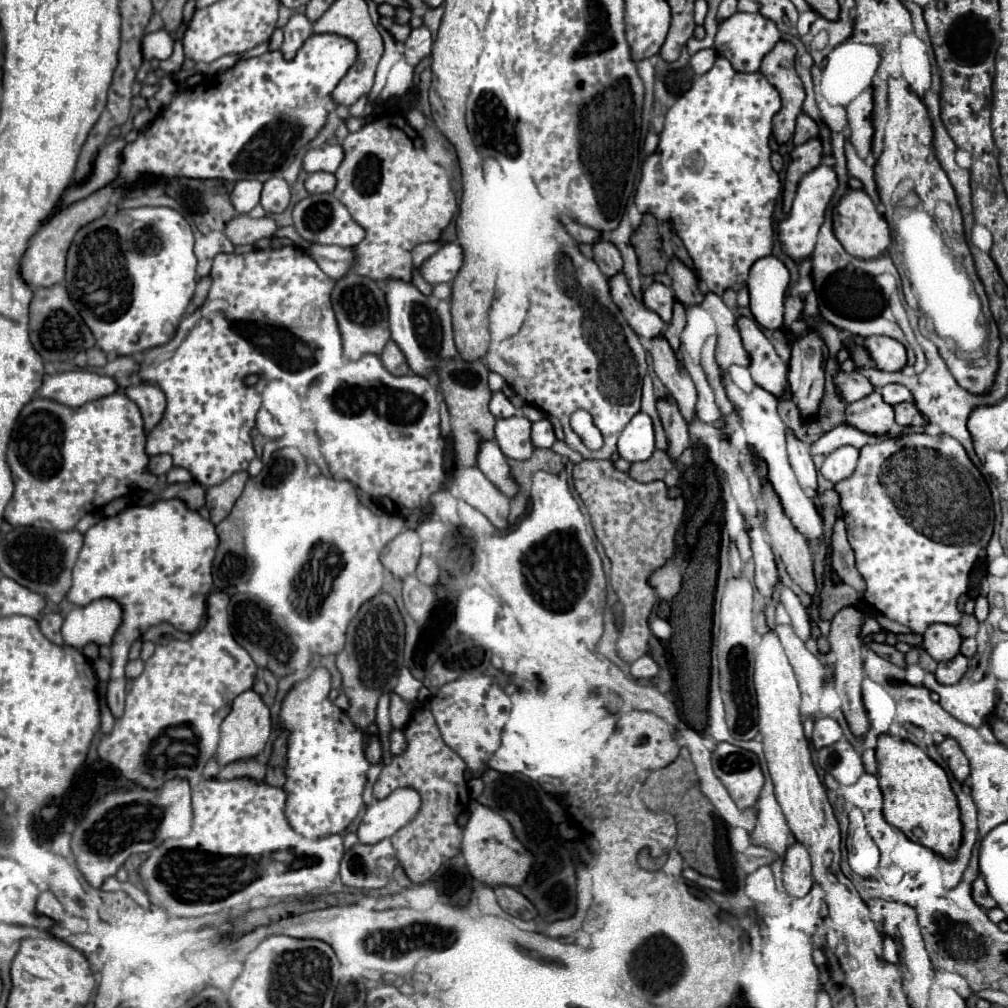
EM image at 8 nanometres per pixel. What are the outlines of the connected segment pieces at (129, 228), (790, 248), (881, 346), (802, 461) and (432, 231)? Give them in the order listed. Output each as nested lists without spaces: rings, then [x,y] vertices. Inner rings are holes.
[[[142,206],[120,210],[76,232],[66,258],[66,290],[104,352],[116,350],[120,356],[128,356],[172,340],[196,286],[196,256],[192,248],[192,228],[184,216],[172,208]]]
[[[818,166],[814,172],[808,172],[800,182],[798,182],[798,192],[794,196],[792,210],[786,218],[778,222],[778,240],[782,244],[782,252],[792,258],[796,264],[802,264],[806,258],[810,258],[814,246],[816,246],[816,236],[818,230],[824,222],[824,210],[838,186],[836,172],[830,166]]]
[[[870,336],[864,340],[864,348],[880,370],[896,372],[906,366],[906,348],[898,340],[888,336]]]
[[[786,428],[786,444],[788,444],[788,458],[800,486],[816,490],[816,468],[808,444],[798,440],[794,432],[790,432],[790,428]]]
[[[376,117],[358,132],[348,134],[342,142],[344,160],[334,174],[338,184],[332,194],[366,232],[364,240],[352,248],[352,270],[372,280],[410,280],[412,248],[422,242],[436,242],[458,210],[444,168],[422,162],[419,157],[423,149],[414,148],[414,139],[406,132],[406,120],[391,126],[393,117]]]

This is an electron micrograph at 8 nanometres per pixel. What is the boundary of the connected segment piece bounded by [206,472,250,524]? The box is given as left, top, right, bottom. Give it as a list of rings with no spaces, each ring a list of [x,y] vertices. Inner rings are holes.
[[[236,472],[226,482],[206,488],[206,508],[210,510],[212,524],[222,522],[230,514],[234,502],[240,498],[242,488],[248,478],[250,478],[248,472]]]

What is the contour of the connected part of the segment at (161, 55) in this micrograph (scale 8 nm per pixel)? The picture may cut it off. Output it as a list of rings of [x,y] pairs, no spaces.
[[[158,30],[152,34],[144,36],[144,44],[142,44],[142,54],[146,60],[166,60],[172,56],[172,48],[174,48],[174,40],[166,30]]]

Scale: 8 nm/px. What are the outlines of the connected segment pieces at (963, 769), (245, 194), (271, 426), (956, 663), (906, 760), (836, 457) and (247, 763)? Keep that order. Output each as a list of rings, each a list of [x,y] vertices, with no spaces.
[[[946,738],[942,744],[938,744],[938,752],[946,760],[952,776],[958,782],[964,782],[968,778],[968,774],[970,774],[970,766],[968,766],[968,758],[964,756],[958,742],[952,740],[952,738]]]
[[[238,180],[232,194],[230,194],[232,206],[236,208],[236,212],[248,214],[260,202],[260,192],[262,192],[262,182],[258,182],[258,180]]]
[[[266,408],[258,410],[258,414],[256,414],[256,428],[266,438],[282,436],[282,426],[274,420],[274,416],[270,416],[270,412],[266,412]]]
[[[958,654],[958,656],[954,656],[954,660],[938,662],[938,668],[936,668],[934,676],[940,684],[956,684],[964,676],[966,668],[968,668],[968,658]]]
[[[890,734],[878,736],[876,760],[878,786],[882,788],[884,798],[884,820],[890,826],[902,830],[910,840],[934,850],[936,854],[942,854],[944,858],[954,858],[962,842],[962,822],[946,772],[916,744]]]
[[[842,446],[842,448],[838,448],[826,456],[820,472],[826,480],[836,484],[840,480],[846,480],[854,472],[856,462],[858,462],[858,448]]]
[[[250,758],[250,760],[238,760],[234,764],[224,766],[216,778],[220,778],[220,780],[252,778],[252,780],[262,782],[264,780],[264,774],[266,774],[266,766],[264,764],[258,764],[254,758]]]

